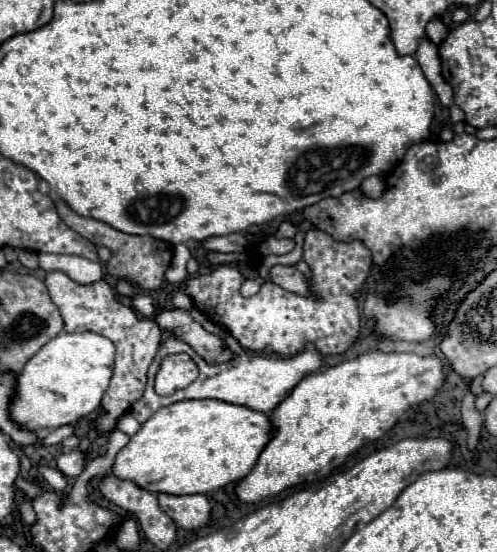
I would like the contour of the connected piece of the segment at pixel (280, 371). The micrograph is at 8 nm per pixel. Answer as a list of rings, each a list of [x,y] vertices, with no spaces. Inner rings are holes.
[[[191,308],[191,314],[195,316],[195,320],[199,320],[199,324],[203,324],[205,330],[209,332],[215,332],[215,334],[221,334],[225,338],[227,344],[231,344],[231,350],[237,354],[235,360],[227,362],[227,364],[219,364],[219,366],[209,366],[205,364],[191,346],[187,346],[185,342],[177,340],[177,338],[169,338],[161,344],[155,360],[151,363],[149,368],[149,380],[147,380],[147,388],[145,388],[145,394],[141,400],[137,400],[133,406],[131,406],[131,414],[135,416],[137,422],[145,422],[151,414],[155,414],[159,408],[163,406],[169,406],[169,404],[175,404],[175,402],[181,402],[181,400],[205,400],[205,398],[213,398],[213,400],[221,400],[221,402],[229,402],[229,404],[237,404],[237,406],[245,406],[249,410],[255,410],[255,412],[263,412],[263,414],[271,414],[273,408],[291,392],[291,388],[309,372],[315,372],[319,366],[321,366],[321,356],[319,352],[309,344],[303,352],[295,354],[293,358],[265,358],[265,356],[259,356],[259,354],[251,354],[247,352],[245,348],[239,346],[239,342],[235,338],[231,338],[231,334],[227,334],[223,328],[215,326],[211,322],[211,318],[203,316],[199,310]],[[169,354],[187,354],[191,356],[195,362],[197,362],[197,368],[199,368],[199,376],[195,382],[191,382],[187,388],[183,388],[181,392],[175,392],[171,396],[160,396],[155,394],[154,381],[155,375],[159,370],[163,358],[167,358]]]

